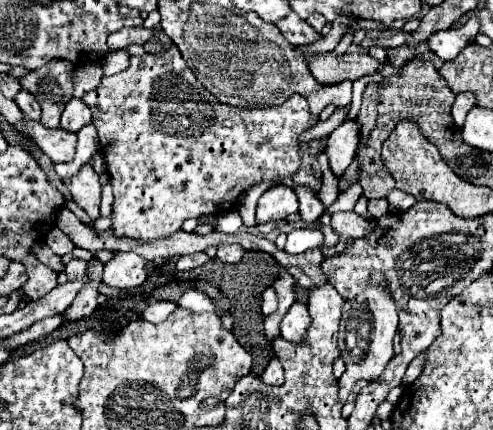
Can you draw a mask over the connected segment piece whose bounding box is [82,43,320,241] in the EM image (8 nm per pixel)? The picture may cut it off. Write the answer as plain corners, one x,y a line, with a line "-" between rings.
172,43
166,51
160,53
146,53
144,57
130,57
130,65
128,69
120,71
114,77
102,77
100,85
86,93
82,97
88,107
92,109
92,123
98,129
98,137
100,137
100,151
104,153
106,165
108,165
108,175
112,179
112,189
114,189
114,207
112,207
112,227
110,231
114,231
116,235
122,237
130,237
130,239
142,239
142,241
156,241
156,239
164,239
170,237
174,233
180,231
182,223
190,217
198,219
202,215
220,215
228,209
232,209
232,205
236,207
240,197
250,191
254,185
258,183
268,183
268,185
278,185
282,179
292,179
298,171
300,171
300,135
308,129
312,129
320,117
314,117
308,109
308,101
302,95
292,95
286,103
278,105
278,107
264,107
264,109
244,109
244,107
232,107
226,103
220,103
206,87
202,87
196,79
196,75
190,71
190,67
186,65
182,53
178,51
178,47

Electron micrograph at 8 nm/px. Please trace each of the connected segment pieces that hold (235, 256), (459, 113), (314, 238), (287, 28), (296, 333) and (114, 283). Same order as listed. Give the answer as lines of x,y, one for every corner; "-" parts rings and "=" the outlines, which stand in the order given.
228,245
228,247
218,249
218,259
224,263
238,263
242,255
244,255
244,247
240,245
=
458,93
456,95
454,107
452,107
452,117
454,117
456,127
464,125
464,119
472,107
476,107
476,95
472,95
472,93
=
304,227
304,229
292,229
288,233
288,241
286,241
286,251
288,253
304,253
308,249
316,249
320,247
324,241
324,233
320,229
312,229
312,227
=
296,13
280,19
280,23
276,25
280,27
280,31
284,31
284,37
292,43
292,45
310,45
316,43
320,39
324,39
322,33
316,33
304,19
300,19
=
296,301
296,303
292,303
292,307
286,311
286,315
280,321
280,335
284,339
288,339
288,341
300,343
308,323
310,323
310,319
308,319
306,305
=
116,253
108,263
104,263
104,277
102,281
116,289
134,289
144,283
146,279
146,261
140,259
136,253

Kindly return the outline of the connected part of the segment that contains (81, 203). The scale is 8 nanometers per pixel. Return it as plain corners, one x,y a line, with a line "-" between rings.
90,163
84,165
76,177
64,179
64,183
78,207
82,207
92,219
100,217
100,177

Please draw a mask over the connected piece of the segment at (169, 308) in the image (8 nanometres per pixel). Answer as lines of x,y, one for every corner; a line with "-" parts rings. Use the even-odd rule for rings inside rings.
158,301
158,303
150,303
146,307
146,311
142,313
142,319
152,321
152,323
162,323
168,319
168,315
176,309
178,305
174,301

